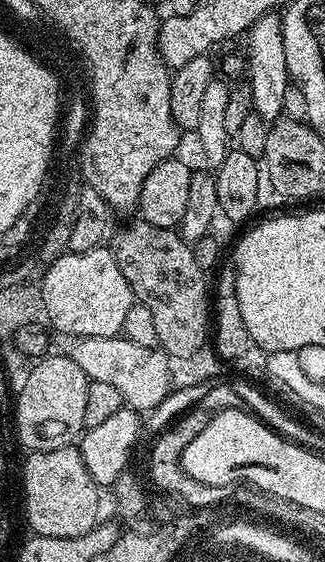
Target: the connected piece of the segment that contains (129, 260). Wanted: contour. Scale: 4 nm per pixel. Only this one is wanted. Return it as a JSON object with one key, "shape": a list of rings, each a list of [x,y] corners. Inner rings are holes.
{"shape":[[[137,222],[138,224],[130,224],[127,228],[122,228],[114,236],[114,244],[112,243],[112,251],[116,262],[120,266],[120,274],[124,274],[124,278],[130,284],[131,290],[134,292],[137,303],[148,306],[148,310],[152,310],[152,319],[156,321],[156,338],[158,339],[158,348],[165,352],[168,357],[173,358],[175,361],[183,360],[183,362],[189,361],[190,356],[196,354],[200,347],[200,341],[198,341],[198,314],[209,315],[212,310],[212,296],[208,291],[208,284],[206,288],[207,273],[203,271],[196,262],[196,254],[193,247],[179,235],[175,229],[161,228],[160,226],[152,226],[145,222]]]}

